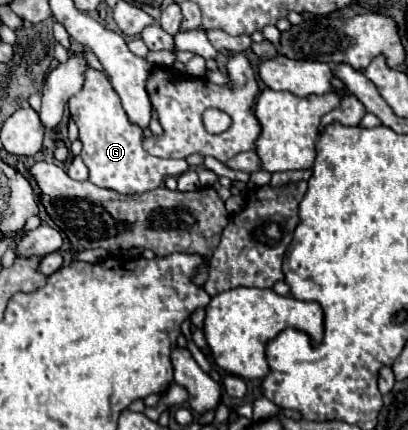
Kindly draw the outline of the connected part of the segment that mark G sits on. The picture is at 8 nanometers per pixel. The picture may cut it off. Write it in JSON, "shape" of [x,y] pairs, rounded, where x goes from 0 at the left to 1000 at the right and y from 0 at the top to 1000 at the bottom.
{"shape":[[[230,158],[211,167],[211,191],[201,209],[172,228],[167,251],[196,298],[196,326],[206,335],[201,372],[221,395],[216,419],[225,428],[294,451],[348,451],[387,437],[407,409],[441,409],[461,395],[456,372],[402,372],[353,349],[353,307],[314,279],[294,247],[294,228],[284,228],[275,195],[250,167]]]}

